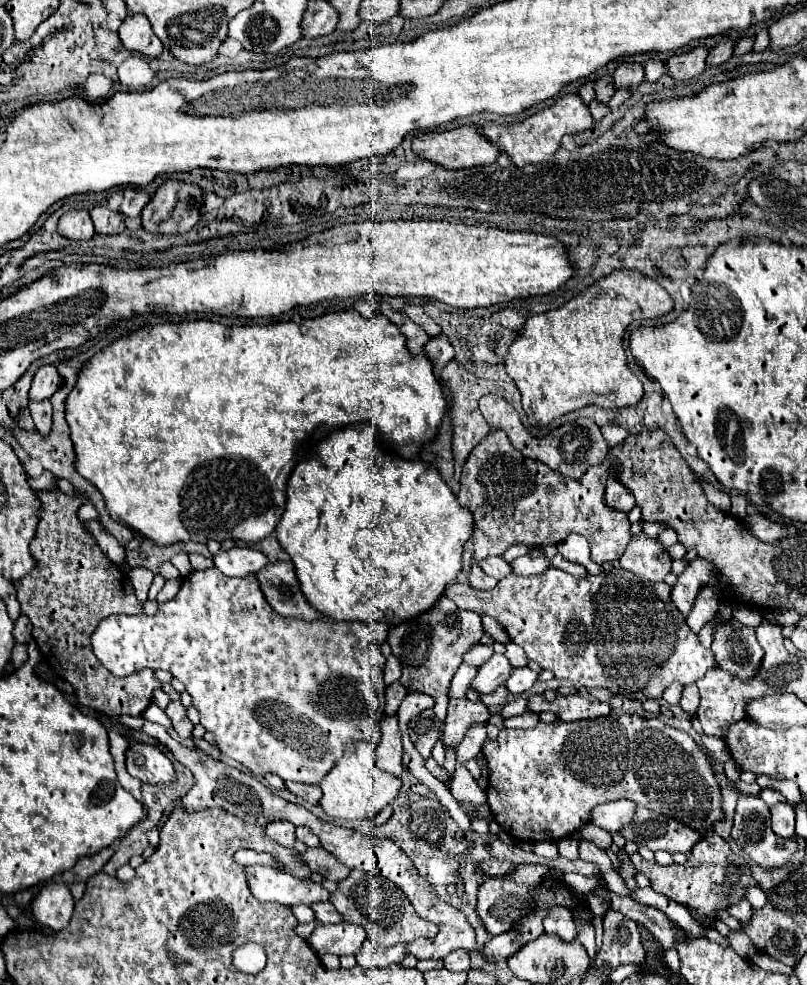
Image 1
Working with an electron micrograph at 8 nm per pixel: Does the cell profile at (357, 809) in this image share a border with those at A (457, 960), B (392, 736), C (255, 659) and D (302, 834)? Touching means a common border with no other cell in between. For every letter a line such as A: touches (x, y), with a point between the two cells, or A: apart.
A: apart
B: touches (380, 768)
C: touches (343, 753)
D: apart

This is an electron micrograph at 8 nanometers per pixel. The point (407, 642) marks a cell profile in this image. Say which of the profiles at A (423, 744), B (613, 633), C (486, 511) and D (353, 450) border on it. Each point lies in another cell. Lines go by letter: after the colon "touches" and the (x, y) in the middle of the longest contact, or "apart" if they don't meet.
A: touches (436, 715)
B: touches (461, 608)
C: apart
D: touches (419, 615)

